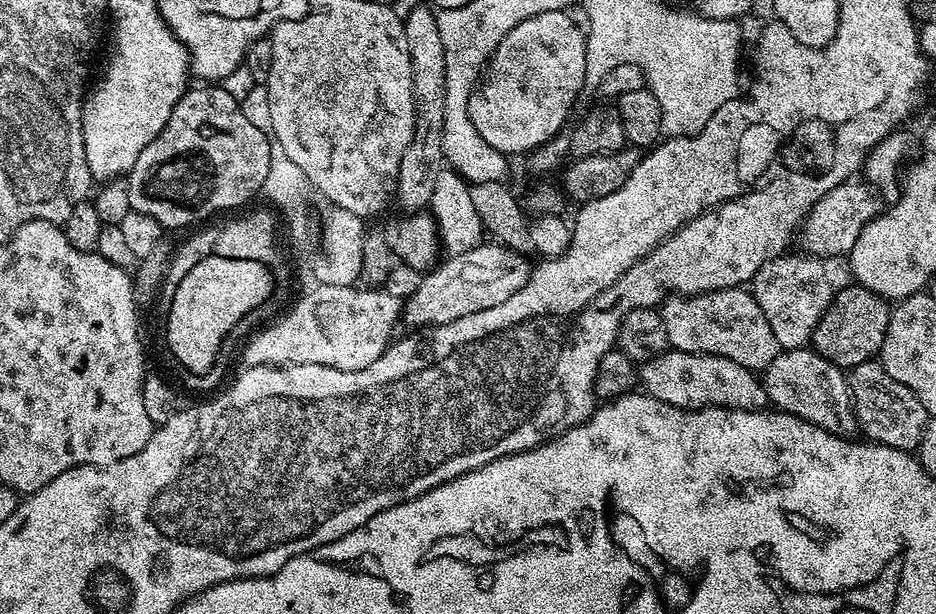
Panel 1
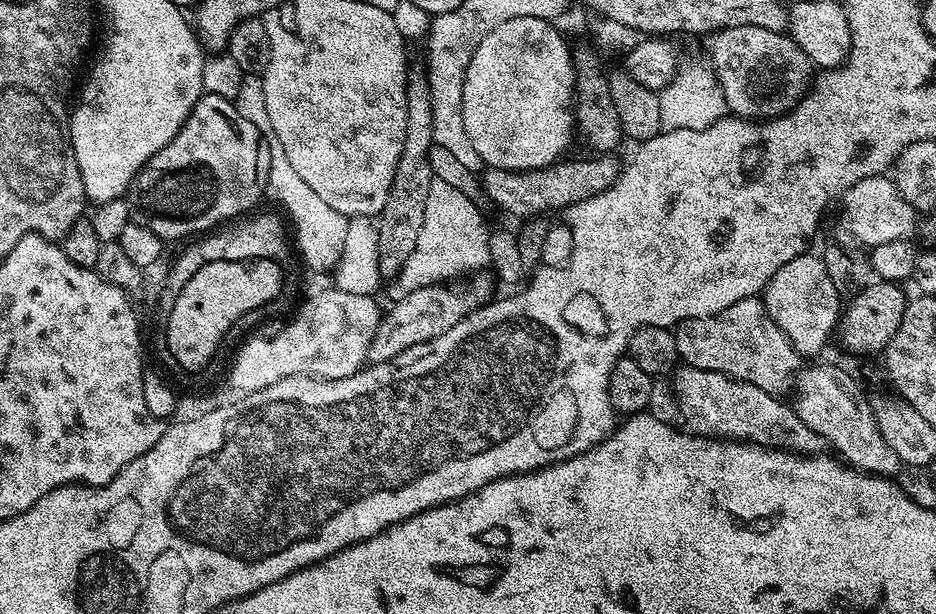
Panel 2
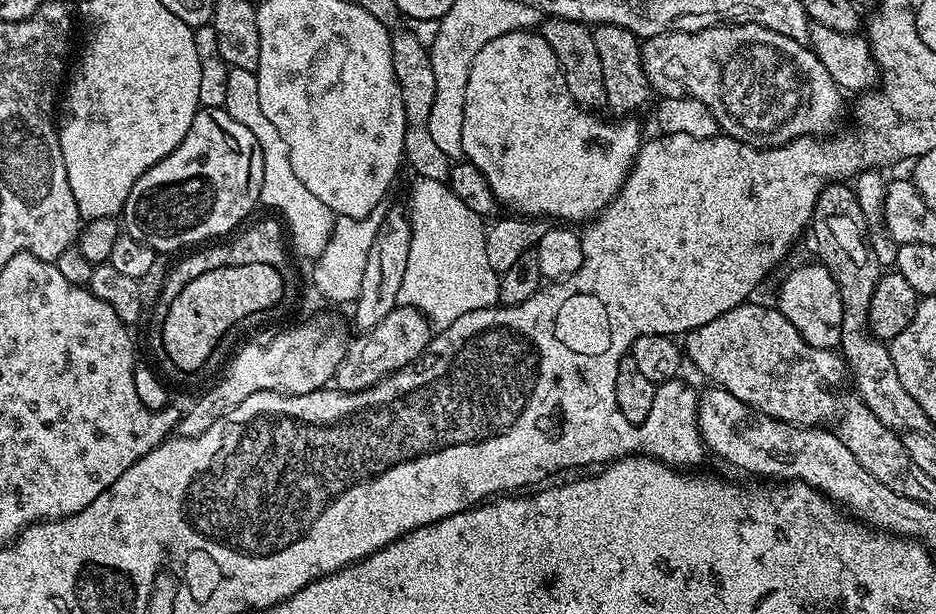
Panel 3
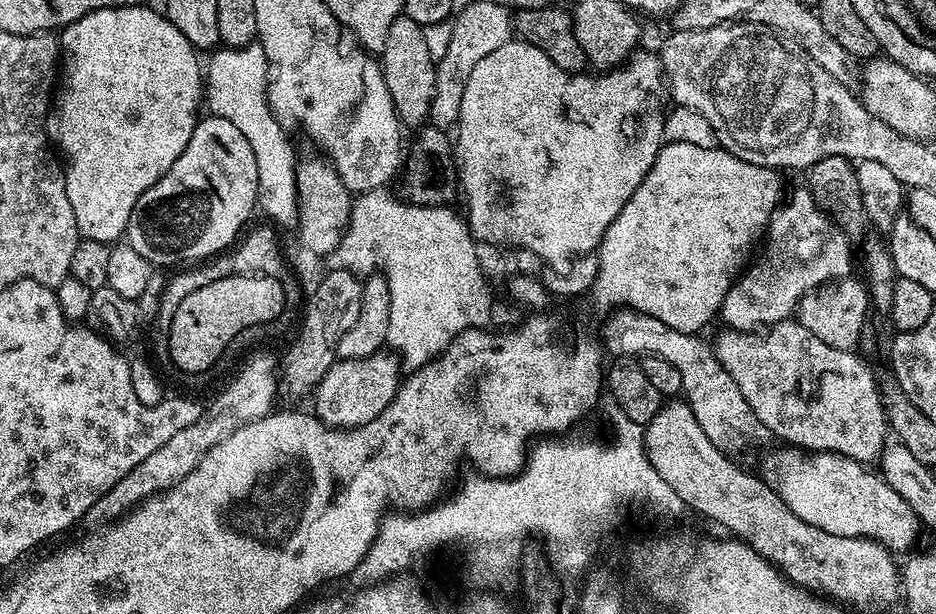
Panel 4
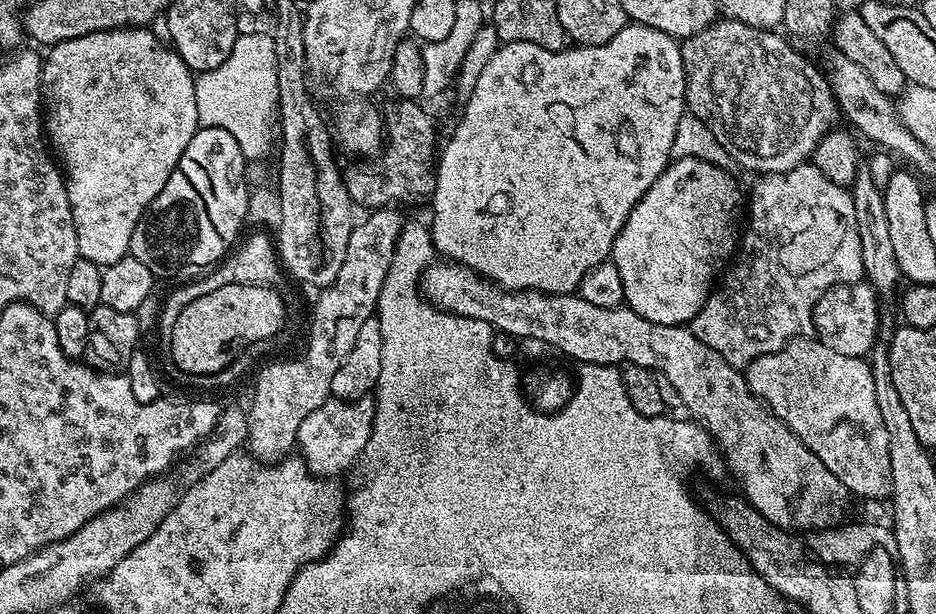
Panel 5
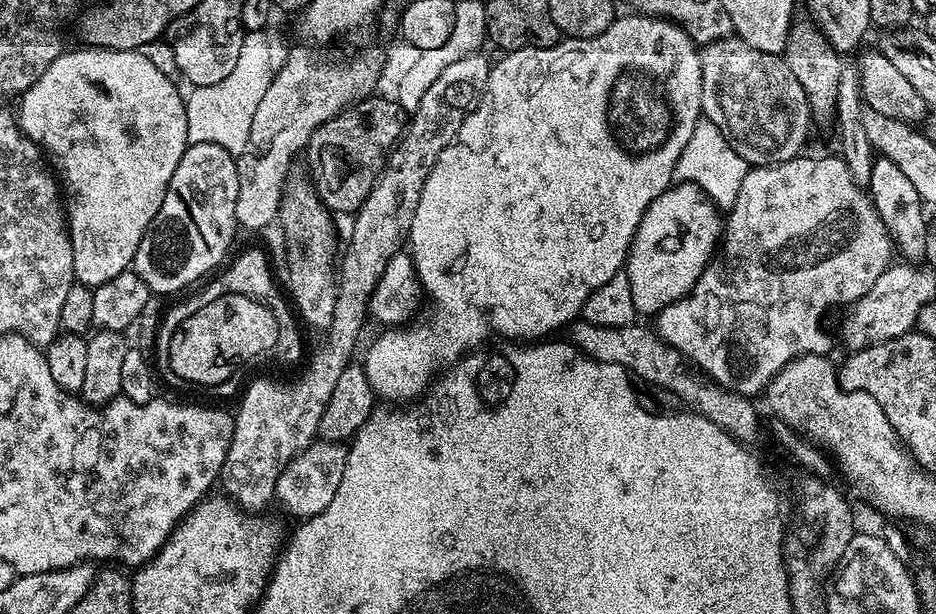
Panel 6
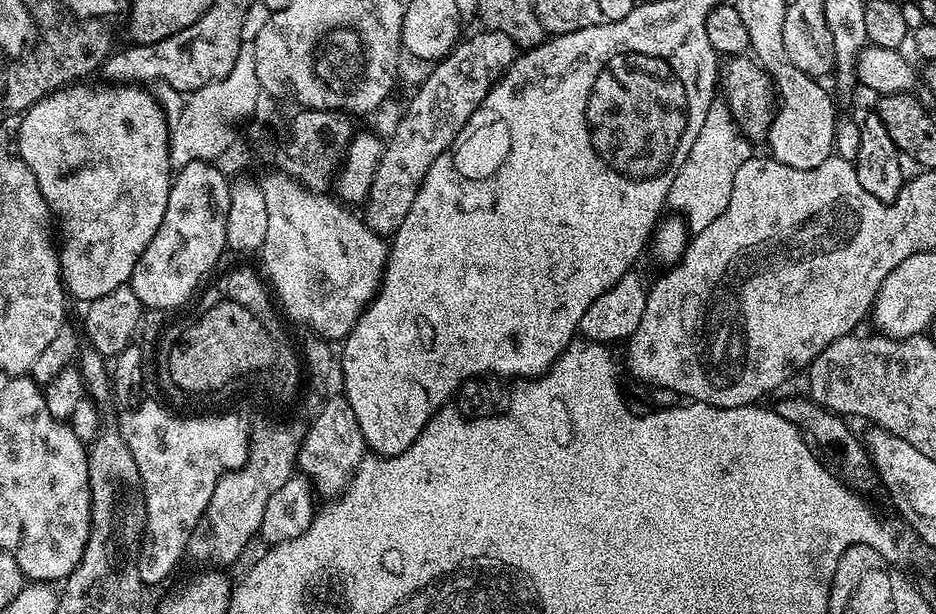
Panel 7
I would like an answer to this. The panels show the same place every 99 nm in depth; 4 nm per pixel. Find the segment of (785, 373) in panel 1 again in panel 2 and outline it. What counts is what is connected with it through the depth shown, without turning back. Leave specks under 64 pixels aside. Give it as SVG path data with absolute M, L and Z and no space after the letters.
M812 362L809 366L801 367L800 371L794 377L794 392L796 388L796 400L794 399L794 407L798 418L802 418L802 422L806 422L806 426L810 426L810 430L814 430L816 434L823 437L825 443L832 447L836 447L835 455L843 458L849 465L859 468L863 472L895 477L896 471L902 468L898 454L894 454L894 450L890 450L890 446L886 446L886 438L882 438L882 434L876 425L876 419L872 413L871 399L862 389L856 385L856 380L848 372L843 372L840 368L835 368L832 364L816 364L820 362Z

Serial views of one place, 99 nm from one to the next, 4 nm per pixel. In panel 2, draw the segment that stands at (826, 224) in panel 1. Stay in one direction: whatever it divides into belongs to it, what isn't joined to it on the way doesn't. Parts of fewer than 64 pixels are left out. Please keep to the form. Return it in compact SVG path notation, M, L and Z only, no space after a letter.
M887 175L862 178L862 182L844 191L842 203L844 205L840 208L841 230L850 243L865 244L865 249L871 250L880 244L904 240L916 228L916 209L902 198L902 194L896 189L896 183Z

